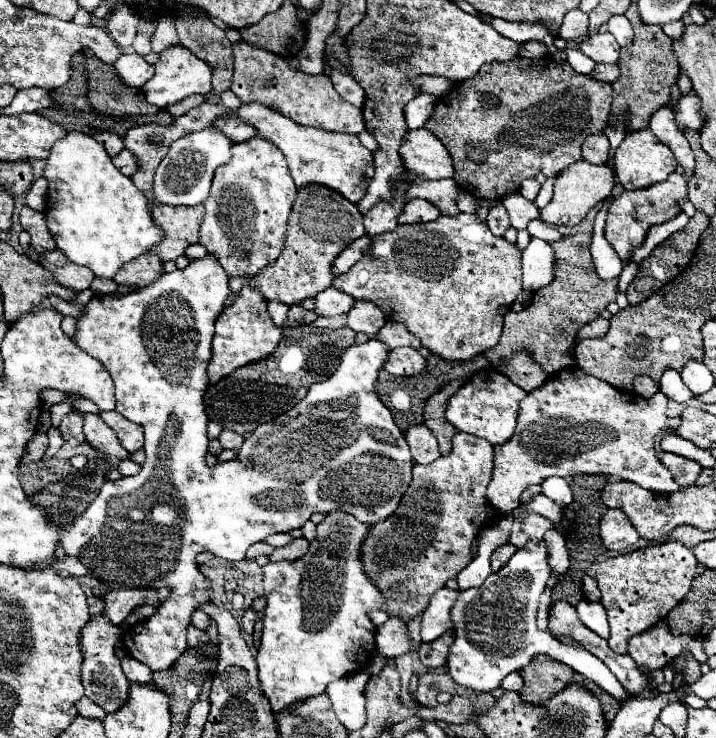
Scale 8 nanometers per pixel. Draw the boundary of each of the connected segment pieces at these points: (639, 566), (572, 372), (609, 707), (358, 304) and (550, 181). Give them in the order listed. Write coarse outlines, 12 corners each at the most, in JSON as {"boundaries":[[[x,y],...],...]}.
{"boundaries":[[[679,542],[598,562],[611,648],[663,620],[691,590]],[[577,366],[521,402],[495,446],[489,504],[549,476],[679,490],[655,452],[661,392]],[[587,682],[597,698],[603,700],[607,722],[615,718],[621,702],[593,682]],[[355,300],[347,312],[353,332],[375,338],[387,320],[369,300]],[[547,178],[533,201],[544,208],[551,201],[555,178]]]}

